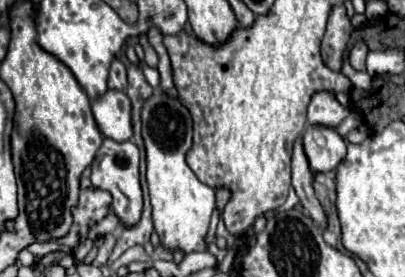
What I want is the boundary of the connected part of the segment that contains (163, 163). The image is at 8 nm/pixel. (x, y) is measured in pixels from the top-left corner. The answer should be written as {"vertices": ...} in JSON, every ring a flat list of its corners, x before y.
{"vertices":[[156,89,142,105,142,139,146,145,146,183,148,183,148,195,152,205,152,219,154,229,160,235,160,241,168,249,182,249,186,253,190,251,206,251,206,231,210,225,210,215,216,207,214,203,214,189,204,185,188,167,186,153,192,147,192,117,190,111,182,105,180,97,170,97,168,93]]}

